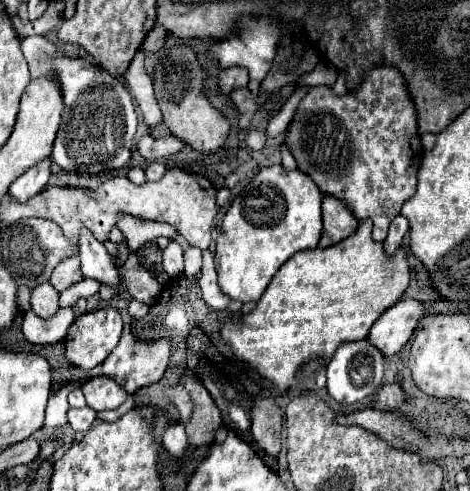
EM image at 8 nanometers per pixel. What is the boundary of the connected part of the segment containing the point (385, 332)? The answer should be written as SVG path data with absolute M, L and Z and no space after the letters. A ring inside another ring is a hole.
M399 299L373 323L373 329L367 335L369 343L383 355L399 353L421 321L423 309L425 307L415 299Z

